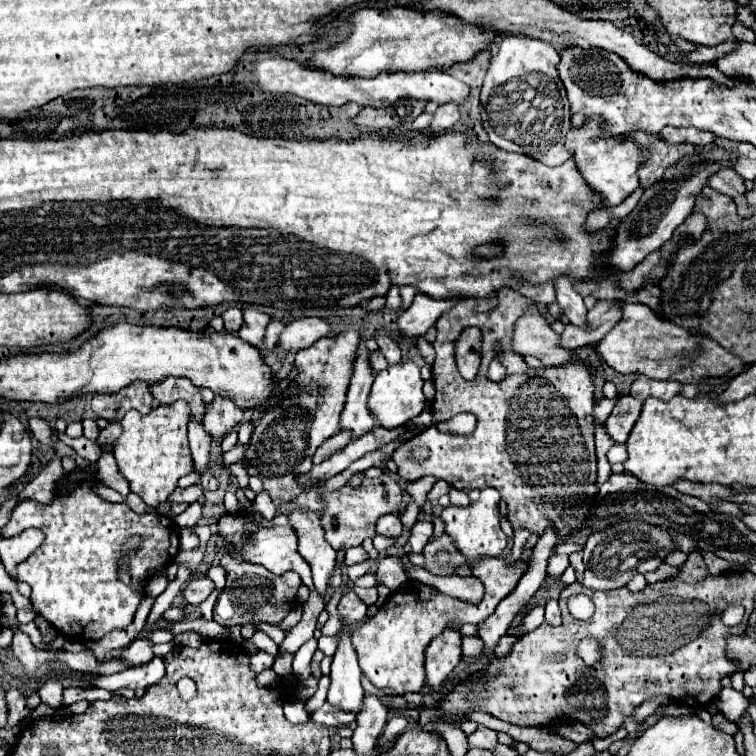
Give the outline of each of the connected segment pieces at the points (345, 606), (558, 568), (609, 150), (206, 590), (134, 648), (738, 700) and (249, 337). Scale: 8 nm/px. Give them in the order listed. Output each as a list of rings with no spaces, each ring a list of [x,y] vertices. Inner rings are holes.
[[[347,590],[347,592],[341,594],[341,600],[339,600],[337,610],[339,610],[339,616],[343,618],[341,624],[345,628],[345,626],[355,626],[361,620],[365,620],[367,604],[361,602],[361,598],[353,590]]]
[[[555,554],[555,556],[551,556],[551,558],[549,558],[547,576],[557,578],[557,576],[561,576],[561,574],[567,570],[567,566],[569,566],[569,558],[567,558],[567,556],[563,556],[563,554]]]
[[[591,116],[585,120],[581,128],[571,128],[567,134],[567,148],[575,150],[575,162],[583,178],[597,190],[607,206],[621,204],[635,188],[639,188],[639,176],[637,168],[645,162],[643,148],[635,140],[625,140],[621,134],[609,134],[603,126],[603,116]]]
[[[195,578],[195,580],[189,580],[183,588],[183,602],[185,604],[191,604],[191,606],[197,606],[201,604],[211,592],[213,592],[213,582],[209,578]]]
[[[137,638],[127,648],[123,648],[119,654],[115,654],[115,658],[121,660],[121,662],[127,662],[129,666],[143,666],[143,664],[147,664],[153,658],[151,646],[153,644],[149,640]]]
[[[723,688],[713,702],[719,708],[719,712],[723,712],[725,718],[735,722],[735,724],[739,722],[739,718],[745,714],[745,710],[749,706],[749,700],[741,692],[727,690],[727,688]]]
[[[245,306],[243,308],[243,318],[245,318],[245,322],[243,322],[241,330],[237,332],[237,336],[243,338],[245,342],[257,346],[257,348],[263,348],[265,346],[265,342],[263,342],[265,328],[267,328],[271,318],[263,312],[259,312],[255,306]]]

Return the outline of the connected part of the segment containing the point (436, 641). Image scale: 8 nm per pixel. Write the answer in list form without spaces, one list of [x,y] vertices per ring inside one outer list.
[[[445,628],[425,648],[427,686],[439,688],[459,660],[461,660],[461,632],[457,628]]]

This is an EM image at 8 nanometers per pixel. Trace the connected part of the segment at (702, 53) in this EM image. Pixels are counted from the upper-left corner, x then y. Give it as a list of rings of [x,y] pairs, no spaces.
[[[733,40],[733,42],[727,42],[727,44],[719,44],[719,46],[715,46],[715,48],[703,48],[703,46],[697,46],[697,50],[695,52],[689,52],[687,54],[687,60],[689,62],[693,62],[693,64],[709,64],[709,62],[715,62],[717,58],[721,58],[723,56],[723,52],[731,52],[733,48],[735,48],[735,44],[739,44],[737,40]]]

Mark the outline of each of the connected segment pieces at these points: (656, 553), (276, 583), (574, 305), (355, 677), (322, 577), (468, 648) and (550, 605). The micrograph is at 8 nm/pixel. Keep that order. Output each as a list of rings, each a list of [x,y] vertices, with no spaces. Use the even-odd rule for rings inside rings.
[[[623,520],[607,526],[601,532],[589,536],[585,544],[585,576],[583,586],[591,590],[615,590],[627,586],[635,574],[655,572],[667,558],[667,554],[679,550],[673,544],[671,534],[663,526],[653,526],[641,520]]]
[[[223,556],[221,566],[227,572],[227,584],[219,594],[213,610],[213,620],[219,622],[221,626],[243,626],[247,622],[279,624],[293,608],[297,598],[297,588],[301,586],[299,574],[287,572],[283,576],[275,576],[263,566],[239,562],[231,556]]]
[[[567,276],[557,278],[555,280],[555,290],[557,290],[557,302],[563,308],[569,322],[585,328],[587,326],[587,308],[583,304],[583,298],[573,290],[571,280]]]
[[[343,630],[337,634],[337,652],[331,664],[331,686],[327,700],[343,710],[361,710],[363,694],[361,688],[361,668],[357,664],[357,654],[351,644],[351,632]]]
[[[295,508],[287,512],[289,524],[299,540],[299,554],[309,562],[313,570],[313,582],[319,592],[325,592],[329,576],[335,568],[337,552],[325,540],[323,528],[319,524],[319,514],[313,510]]]
[[[463,636],[463,656],[479,656],[483,650],[483,640],[479,636]]]
[[[549,600],[549,602],[545,604],[545,622],[553,624],[553,626],[561,624],[561,612],[559,612],[557,600]]]

